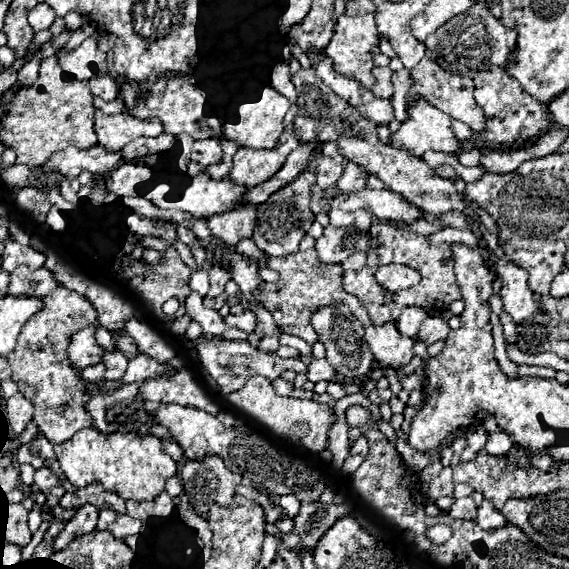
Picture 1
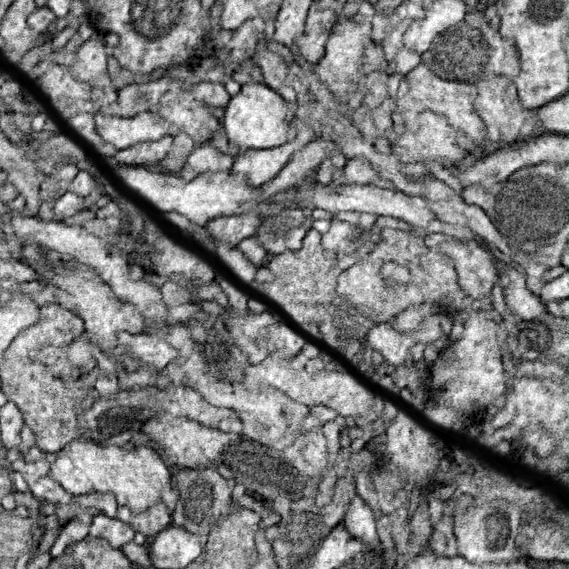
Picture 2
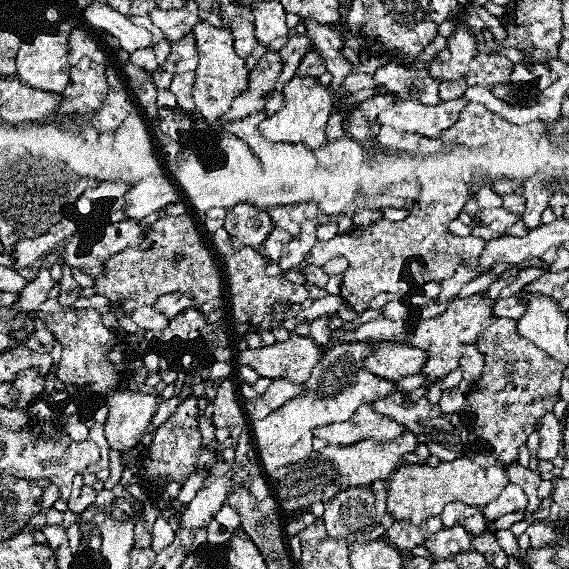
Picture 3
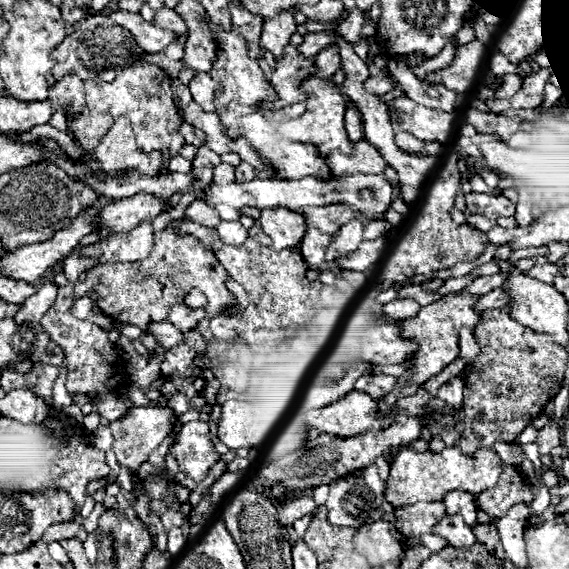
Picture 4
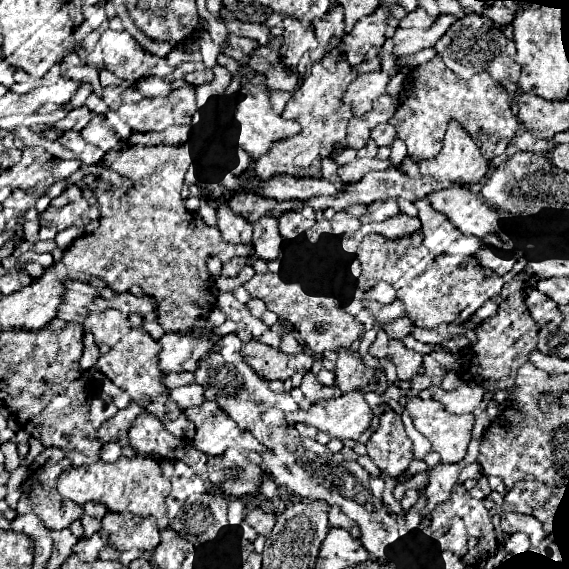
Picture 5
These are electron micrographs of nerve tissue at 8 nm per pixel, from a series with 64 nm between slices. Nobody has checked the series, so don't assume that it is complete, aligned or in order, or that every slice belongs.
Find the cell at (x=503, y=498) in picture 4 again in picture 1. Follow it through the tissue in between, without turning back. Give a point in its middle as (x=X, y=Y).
(x=45, y=480)

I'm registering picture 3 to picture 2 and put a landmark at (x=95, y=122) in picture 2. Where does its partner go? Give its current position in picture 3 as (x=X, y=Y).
(x=461, y=109)

